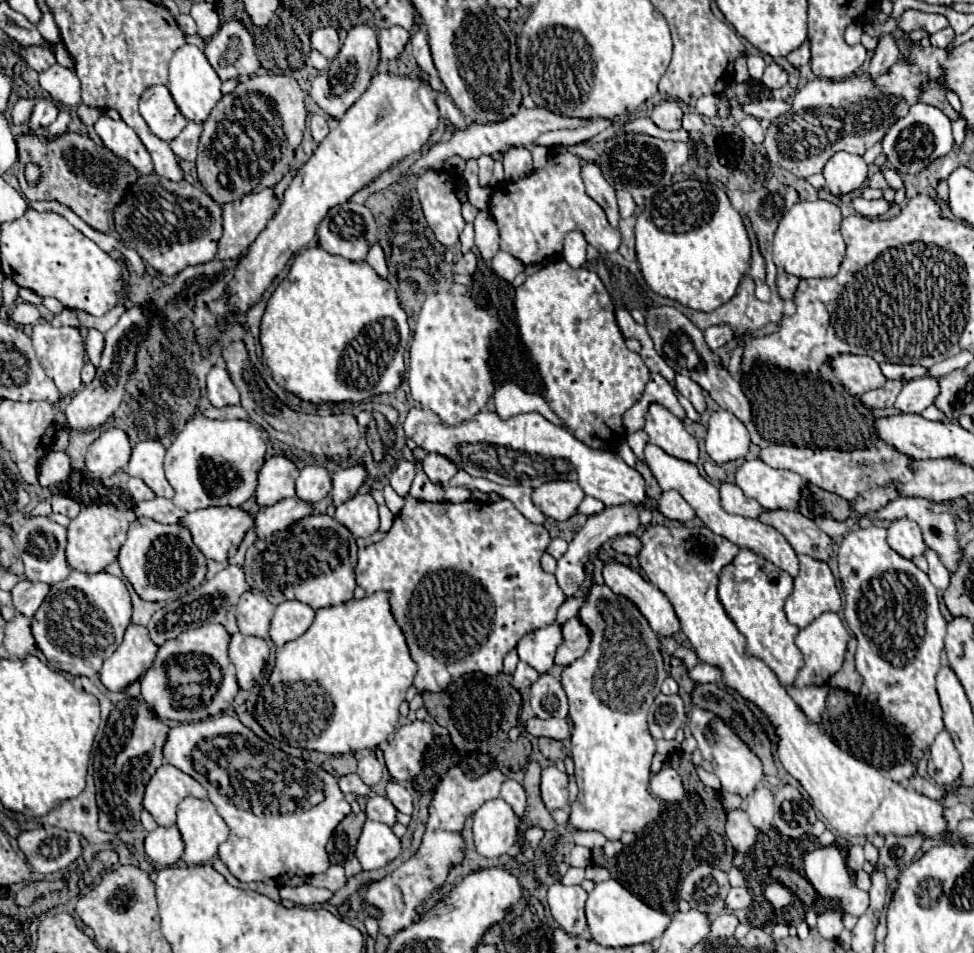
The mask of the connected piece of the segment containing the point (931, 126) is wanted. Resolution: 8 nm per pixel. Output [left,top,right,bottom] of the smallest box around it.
[883,102,953,174]

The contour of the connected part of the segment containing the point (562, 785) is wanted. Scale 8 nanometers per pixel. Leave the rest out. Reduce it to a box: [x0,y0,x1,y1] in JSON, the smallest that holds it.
[541,764,567,810]

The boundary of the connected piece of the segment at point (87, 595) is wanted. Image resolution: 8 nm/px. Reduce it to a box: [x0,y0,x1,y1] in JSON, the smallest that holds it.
[31,570,131,676]

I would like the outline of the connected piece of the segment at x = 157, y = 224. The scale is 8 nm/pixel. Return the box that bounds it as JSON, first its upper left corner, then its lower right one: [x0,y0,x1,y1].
[115,174,223,276]

